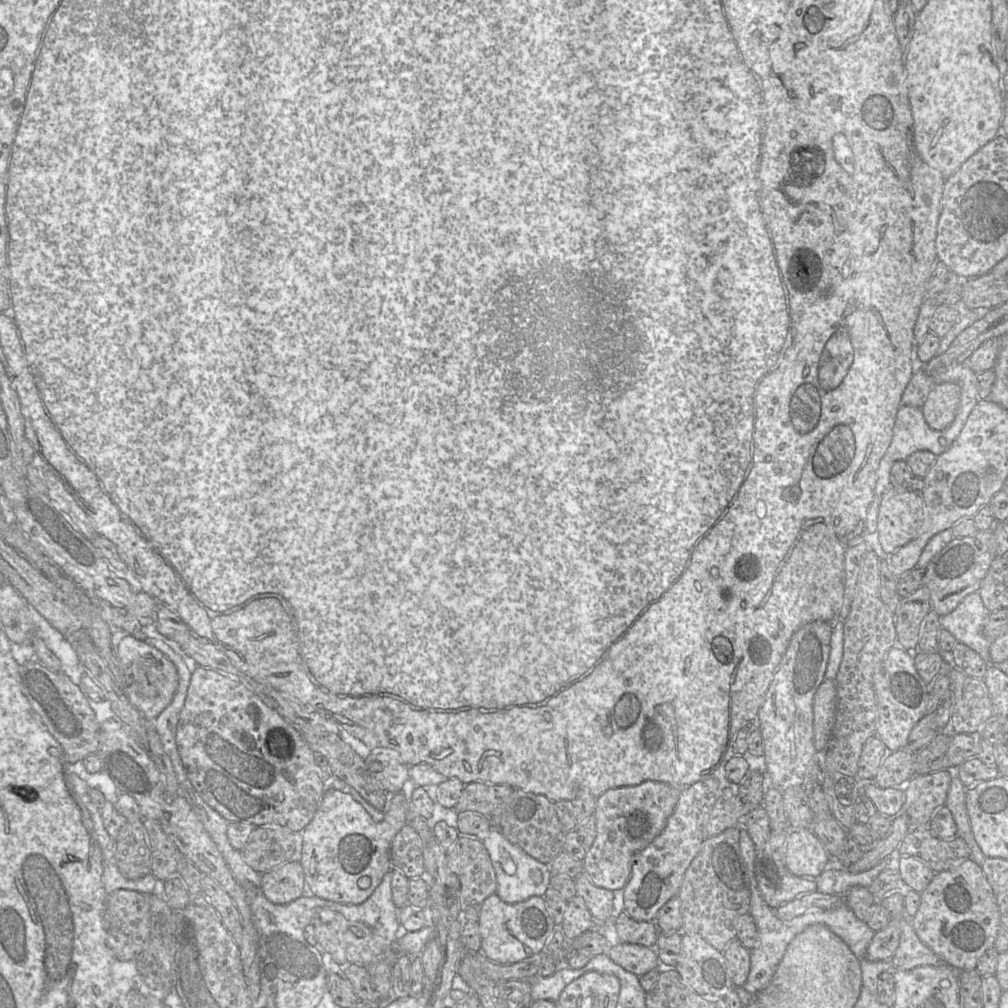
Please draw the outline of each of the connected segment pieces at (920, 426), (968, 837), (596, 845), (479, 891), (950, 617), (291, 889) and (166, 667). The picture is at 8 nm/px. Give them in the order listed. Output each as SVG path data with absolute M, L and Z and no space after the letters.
M901 405L896 416L891 443L880 461L875 496L869 506L867 515L867 534L871 535L877 531L880 504L884 493L891 486L891 468L893 464L897 461L906 461L911 454L920 450L928 450L936 456L944 453L954 442L951 441L950 444L945 444L946 440L943 437L943 432L947 431L954 424L956 418L957 416L955 416L953 422L946 429L934 430L927 424L921 408Z
M954 771L945 807L952 813L957 828L957 836L962 838L970 849L970 859L980 868L987 858L975 841L966 809L966 789Z
M645 781L635 786L624 786L618 788L612 788L601 794L599 797L596 798L596 807L594 811L594 816L596 818L596 836L595 839L589 849L586 850L585 856L582 859L583 862L583 872L585 872L590 881L598 887L605 888L608 890L618 890L623 889L629 879L631 867L632 867L632 859L634 856L645 849L649 843L651 843L655 837L657 837L661 831L664 829L666 820L670 813L670 809L678 795L680 794L683 787L688 785L672 785L669 783L659 782L659 781Z
M460 834L453 846L446 851L446 856L449 869L458 877L460 881L460 905L463 919L463 912L471 903L481 904L488 896L496 892L497 879L495 869L483 841L469 835Z
M974 592L967 595L952 612L941 616L941 626L958 642L977 652L988 665L991 665L991 641L984 635L989 613L979 592Z
M291 860L261 874L262 891L265 897L274 904L287 904L307 893L303 867L298 860Z
M128 634L116 646L116 655L124 671L124 692L130 703L147 721L154 721L169 706L179 677L174 664L157 648Z

